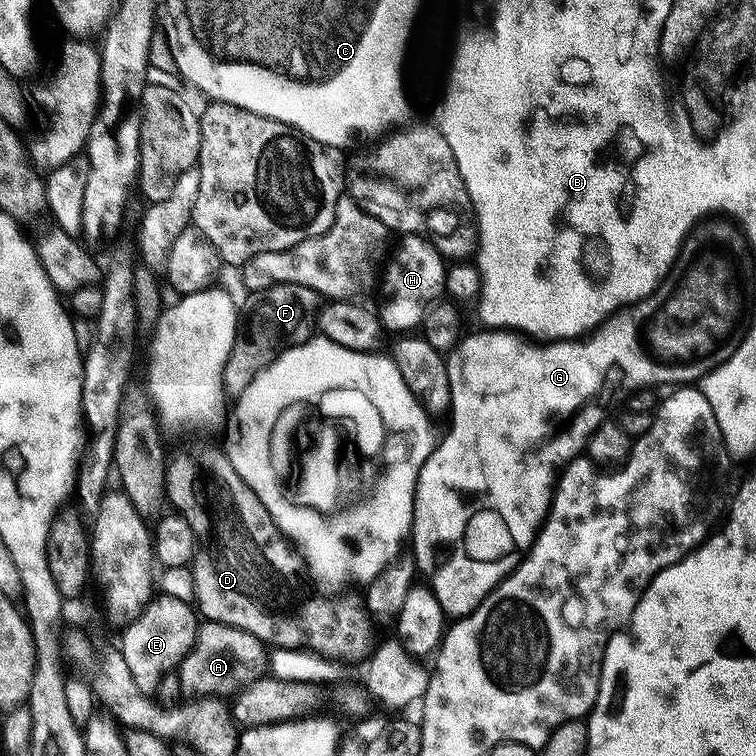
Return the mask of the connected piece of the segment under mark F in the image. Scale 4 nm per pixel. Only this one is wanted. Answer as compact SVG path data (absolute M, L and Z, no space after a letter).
M275 284L251 299L252 305L239 317L236 341L224 367L224 391L232 398L239 398L282 353L313 339L314 313L322 303L316 292L297 284Z

